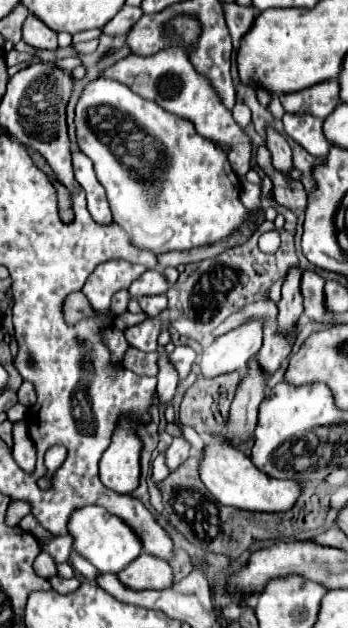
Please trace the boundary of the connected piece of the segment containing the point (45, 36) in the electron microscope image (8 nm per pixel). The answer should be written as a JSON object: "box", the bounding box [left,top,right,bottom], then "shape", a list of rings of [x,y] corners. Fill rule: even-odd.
{"box":[23,16,57,50],"shape":[[[27,16],[23,24],[23,42],[27,42],[33,48],[41,50],[55,50],[57,48],[57,34],[47,28],[39,18]]]}

